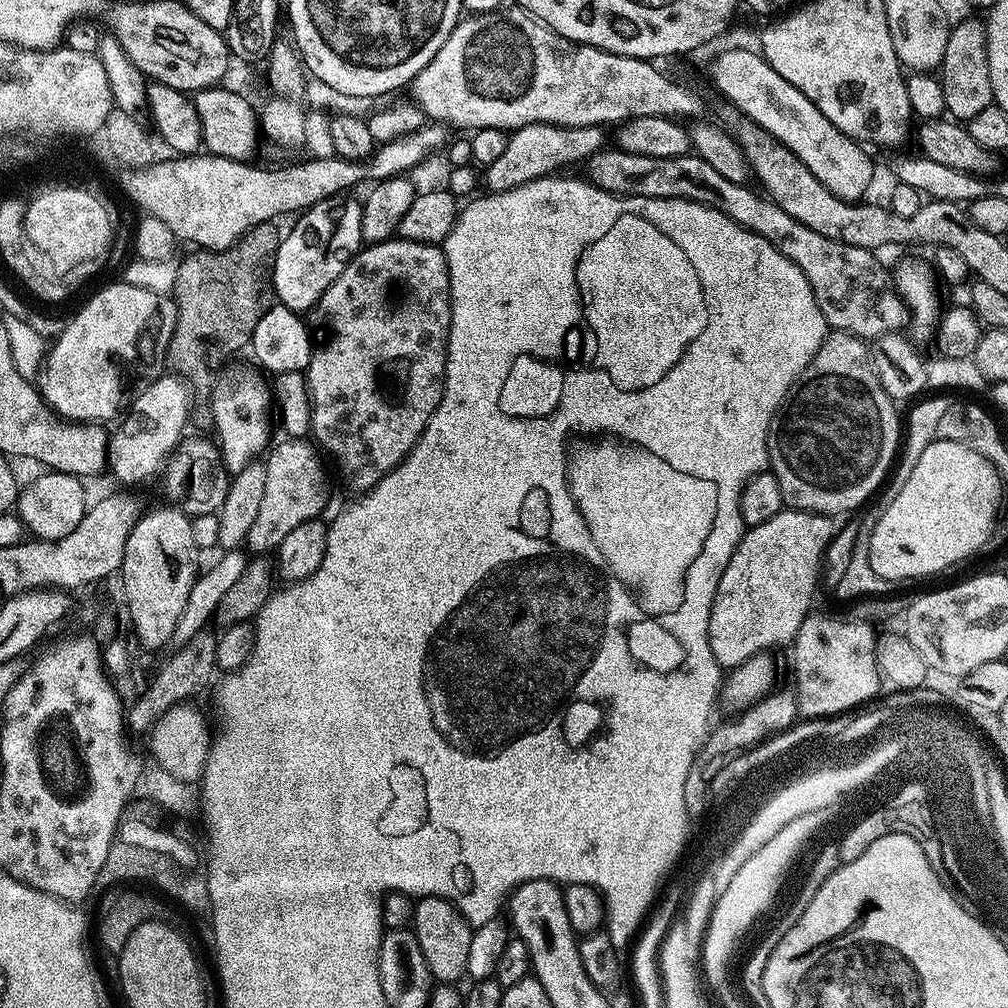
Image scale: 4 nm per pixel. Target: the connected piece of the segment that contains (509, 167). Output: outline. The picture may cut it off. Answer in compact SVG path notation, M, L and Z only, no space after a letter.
M531 124L515 129L506 142L506 151L490 162L482 172L482 184L489 193L514 190L539 176L559 173L567 164L583 165L595 152L605 147L605 129L601 125L558 126L557 124Z

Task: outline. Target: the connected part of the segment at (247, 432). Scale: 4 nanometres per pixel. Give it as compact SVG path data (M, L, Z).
M229 367L217 379L210 397L212 396L212 424L216 427L214 440L220 449L224 468L230 474L235 474L253 463L259 457L256 455L269 447L273 439L271 436L274 420L273 417L272 420L268 417L268 407L273 407L274 397L270 391L269 381L264 381L265 377L255 367L231 368Z

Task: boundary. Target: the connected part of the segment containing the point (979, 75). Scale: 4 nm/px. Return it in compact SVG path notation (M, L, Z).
M983 19L964 20L957 28L955 25L948 33L944 60L940 63L938 69L938 79L944 95L947 115L953 121L966 122L970 118L974 118L974 114L986 110L988 104L993 103L982 47L984 25Z

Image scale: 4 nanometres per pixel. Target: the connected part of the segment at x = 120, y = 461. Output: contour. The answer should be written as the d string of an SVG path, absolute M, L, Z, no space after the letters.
M161 374L132 401L122 419L115 425L117 428L113 427L108 437L107 471L112 472L114 479L124 483L121 485L144 484L168 463L186 436L184 427L188 424L188 396L190 397L190 389L179 376Z

